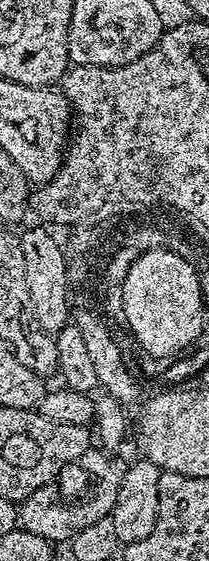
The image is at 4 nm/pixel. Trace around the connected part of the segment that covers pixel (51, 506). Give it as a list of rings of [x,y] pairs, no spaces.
[[[90,449],[85,452],[84,462],[92,465],[97,463],[98,471],[95,471],[95,478],[91,483],[91,490],[88,492],[87,499],[93,502],[93,507],[97,511],[93,511],[93,507],[89,503],[85,503],[82,507],[76,507],[77,503],[73,501],[66,502],[66,507],[60,507],[53,498],[58,498],[58,487],[56,482],[43,485],[39,489],[35,489],[35,493],[31,493],[31,497],[23,500],[19,507],[19,527],[20,530],[35,533],[35,537],[43,537],[54,545],[60,545],[64,541],[72,541],[75,533],[79,533],[79,529],[87,529],[87,525],[91,525],[91,521],[95,518],[95,512],[101,513],[106,510],[107,505],[113,504],[119,493],[119,485],[123,474],[122,464],[117,464],[116,458],[111,457],[110,452],[104,449]]]

